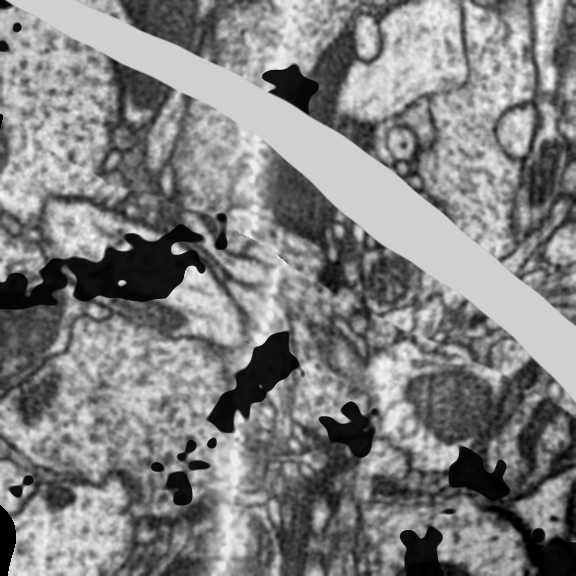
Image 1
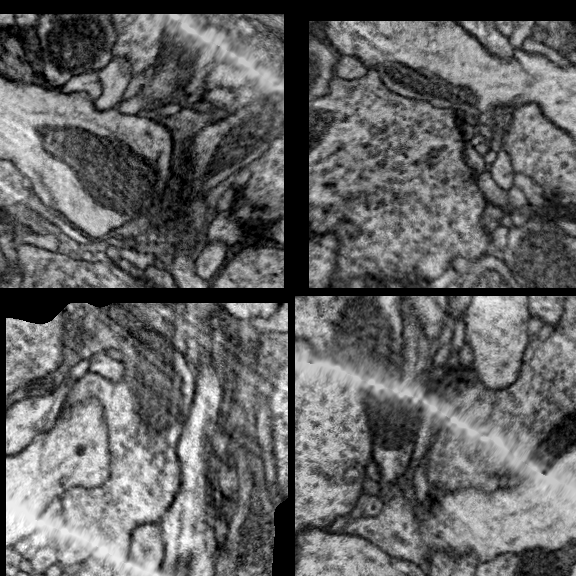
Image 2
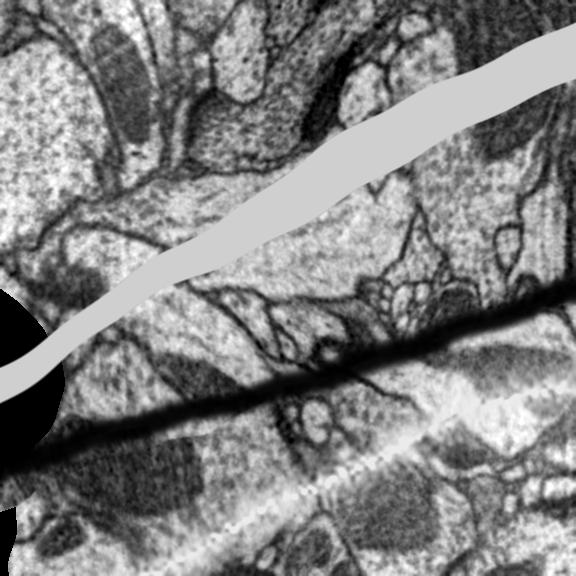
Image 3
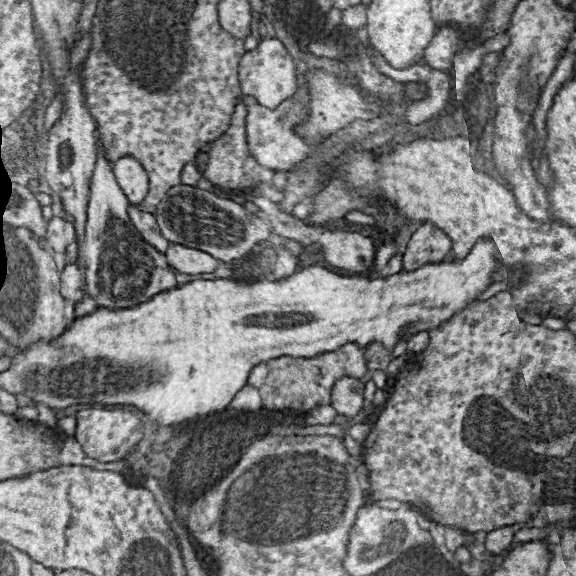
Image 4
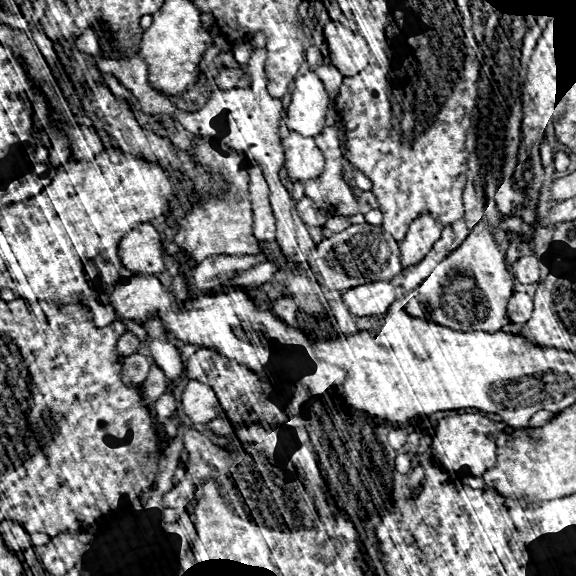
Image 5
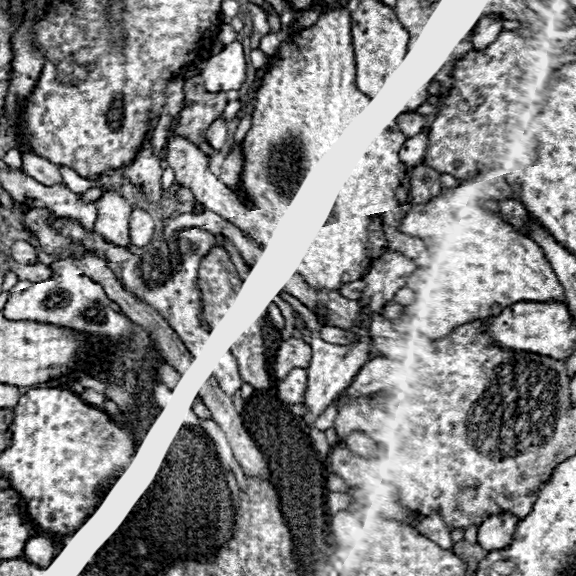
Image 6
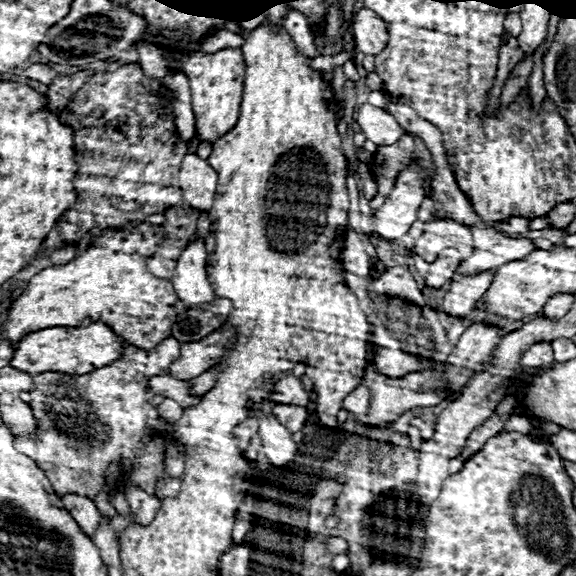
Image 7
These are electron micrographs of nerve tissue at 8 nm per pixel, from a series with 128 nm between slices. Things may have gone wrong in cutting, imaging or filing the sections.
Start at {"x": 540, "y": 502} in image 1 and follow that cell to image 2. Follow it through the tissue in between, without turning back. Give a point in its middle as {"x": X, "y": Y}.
{"x": 211, "y": 260}

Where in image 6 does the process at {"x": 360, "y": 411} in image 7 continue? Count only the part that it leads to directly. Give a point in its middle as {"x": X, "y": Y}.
{"x": 160, "y": 273}

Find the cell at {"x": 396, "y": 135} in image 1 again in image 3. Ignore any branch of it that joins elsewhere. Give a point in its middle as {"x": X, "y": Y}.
{"x": 403, "y": 298}

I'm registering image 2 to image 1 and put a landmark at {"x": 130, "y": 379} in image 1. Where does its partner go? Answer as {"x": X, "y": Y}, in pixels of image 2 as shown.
{"x": 380, "y": 132}

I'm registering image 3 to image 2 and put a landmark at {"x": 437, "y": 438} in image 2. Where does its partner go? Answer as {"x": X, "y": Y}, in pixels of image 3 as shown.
{"x": 183, "y": 137}

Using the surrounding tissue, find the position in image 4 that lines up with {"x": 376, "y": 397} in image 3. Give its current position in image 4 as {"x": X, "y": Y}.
{"x": 301, "y": 370}

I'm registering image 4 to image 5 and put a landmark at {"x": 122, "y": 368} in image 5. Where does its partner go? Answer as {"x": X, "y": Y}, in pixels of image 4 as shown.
{"x": 416, "y": 365}

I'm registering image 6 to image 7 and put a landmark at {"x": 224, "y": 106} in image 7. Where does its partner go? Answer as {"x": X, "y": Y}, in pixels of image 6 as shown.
{"x": 372, "y": 66}

